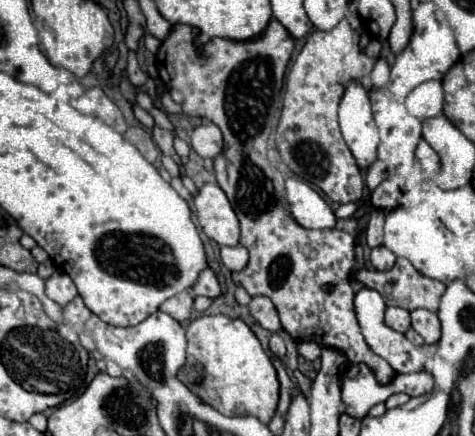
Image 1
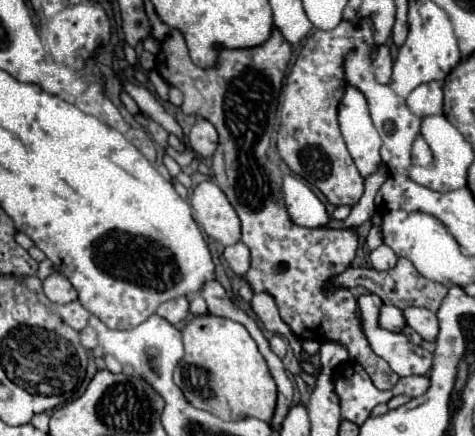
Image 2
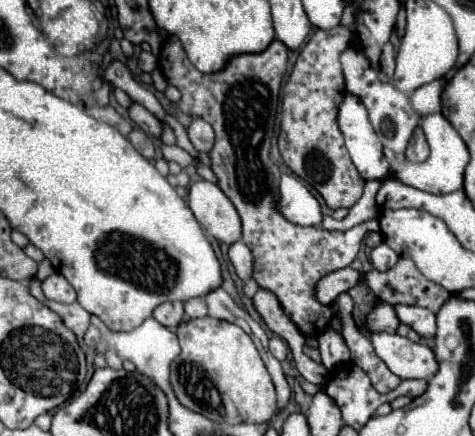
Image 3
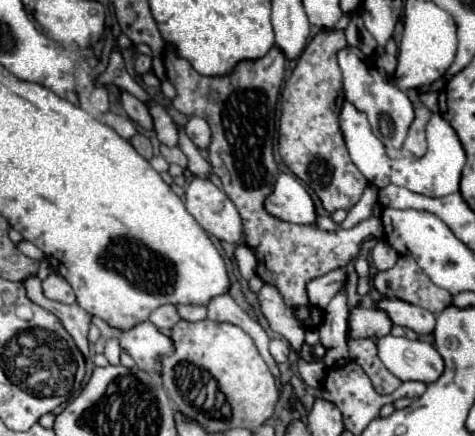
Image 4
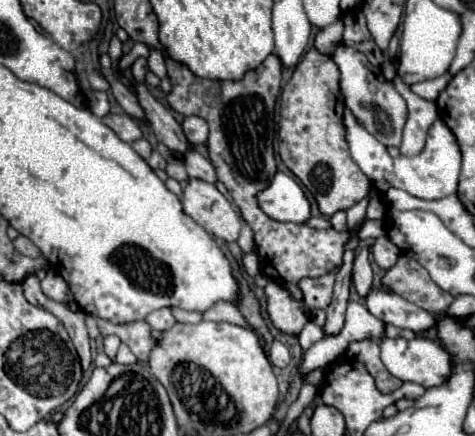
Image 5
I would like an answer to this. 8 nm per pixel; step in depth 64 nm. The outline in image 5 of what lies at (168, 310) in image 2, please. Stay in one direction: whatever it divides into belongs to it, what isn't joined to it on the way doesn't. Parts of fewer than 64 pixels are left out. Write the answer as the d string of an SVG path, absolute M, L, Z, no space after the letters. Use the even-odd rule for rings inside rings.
M160 308L160 310L152 312L152 314L148 314L146 322L150 324L152 330L158 330L158 332L164 332L164 330L168 330L168 328L172 328L176 324L170 308Z

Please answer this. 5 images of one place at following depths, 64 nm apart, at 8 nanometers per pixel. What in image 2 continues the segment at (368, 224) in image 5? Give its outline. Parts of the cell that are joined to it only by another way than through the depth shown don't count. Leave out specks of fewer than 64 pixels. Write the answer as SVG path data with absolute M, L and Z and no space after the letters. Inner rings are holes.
M274 28L272 36L268 42L256 48L244 48L244 50L222 50L220 60L214 68L202 70L192 64L188 56L186 42L178 30L172 30L168 38L160 44L160 52L156 56L156 70L162 72L164 80L170 86L176 86L184 94L182 102L182 112L184 114L196 114L212 122L218 130L220 142L218 142L218 152L222 154L224 162L224 186L222 192L228 196L230 204L234 206L238 218L242 220L242 242L250 248L252 252L252 268L246 274L248 284L252 286L254 292L268 292L274 296L280 316L286 324L290 324L292 332L302 338L302 340L336 340L342 346L348 348L350 360L360 364L368 376L372 378L372 384L380 390L392 388L400 378L396 372L390 370L390 366L372 352L370 344L366 344L366 336L360 330L360 324L356 320L356 298L350 290L346 288L335 289L326 284L328 278L344 272L350 262L356 256L358 250L358 230L330 230L330 228L302 228L290 222L284 206L284 196L282 196L282 174L278 166L266 164L266 150L270 144L270 136L274 130L276 122L276 108L278 108L278 96L282 88L282 78L290 60L290 44L282 38L282 34Z

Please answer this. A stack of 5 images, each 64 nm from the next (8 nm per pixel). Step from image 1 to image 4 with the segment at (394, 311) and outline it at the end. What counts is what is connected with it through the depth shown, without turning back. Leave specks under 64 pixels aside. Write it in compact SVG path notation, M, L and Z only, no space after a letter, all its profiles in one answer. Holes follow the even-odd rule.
M354 306L350 308L350 314L348 314L348 332L346 332L346 338L372 338L372 340L378 340L386 334L390 334L390 328L392 328L392 322L390 318L380 312L380 310L368 310L368 308L362 308L362 306Z

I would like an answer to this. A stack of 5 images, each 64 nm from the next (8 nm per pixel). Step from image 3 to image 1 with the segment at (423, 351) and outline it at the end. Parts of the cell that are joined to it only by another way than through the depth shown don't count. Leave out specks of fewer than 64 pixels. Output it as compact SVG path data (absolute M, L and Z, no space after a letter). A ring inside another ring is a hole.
M362 288L358 294L356 294L356 300L354 300L354 310L356 310L356 318L358 318L358 324L360 324L360 330L368 342L368 346L378 354L382 356L398 374L410 374L410 372L420 372L426 368L426 354L416 348L404 334L388 328L384 324L384 300L382 296L376 292L376 290L370 290L370 288Z

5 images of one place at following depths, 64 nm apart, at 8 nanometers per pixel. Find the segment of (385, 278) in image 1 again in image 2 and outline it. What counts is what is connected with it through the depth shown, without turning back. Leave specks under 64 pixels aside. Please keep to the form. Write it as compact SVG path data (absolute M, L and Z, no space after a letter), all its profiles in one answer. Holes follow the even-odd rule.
M398 258L396 268L386 270L386 272L378 272L378 270L374 270L374 268L348 268L348 270L344 270L342 274L330 278L328 284L334 286L334 288L348 288L348 290L350 290L350 288L356 288L356 286L364 286L364 288L370 290L372 294L380 296L384 304L392 304L392 306L398 306L398 308L422 306L422 308L428 308L428 310L432 310L432 312L438 312L444 296L448 294L448 288L446 288L446 286L426 280L426 278L414 268L414 264L412 264L408 258Z

